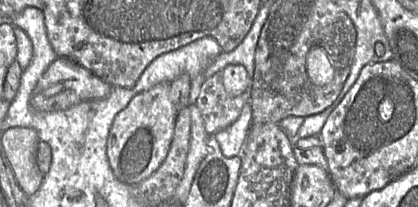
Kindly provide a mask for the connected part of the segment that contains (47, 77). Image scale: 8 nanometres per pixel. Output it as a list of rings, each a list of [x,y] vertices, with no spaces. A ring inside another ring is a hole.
[[[57,57],[44,72],[34,88],[30,104],[37,111],[68,109],[80,102],[107,97],[112,85],[72,59]]]

